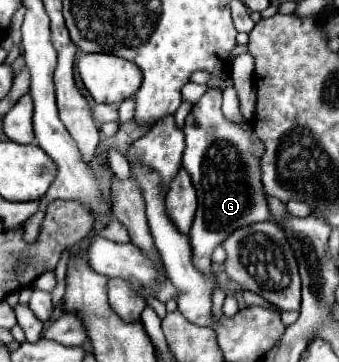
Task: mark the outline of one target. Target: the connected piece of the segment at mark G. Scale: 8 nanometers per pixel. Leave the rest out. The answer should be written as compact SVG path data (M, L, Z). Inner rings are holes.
M207 90L193 106L185 120L185 152L183 168L193 180L197 190L199 208L189 232L193 248L193 264L199 272L213 280L213 292L219 290L219 282L211 270L213 250L237 228L269 220L269 208L261 186L259 160L251 154L251 132L225 120L221 114L221 92Z

